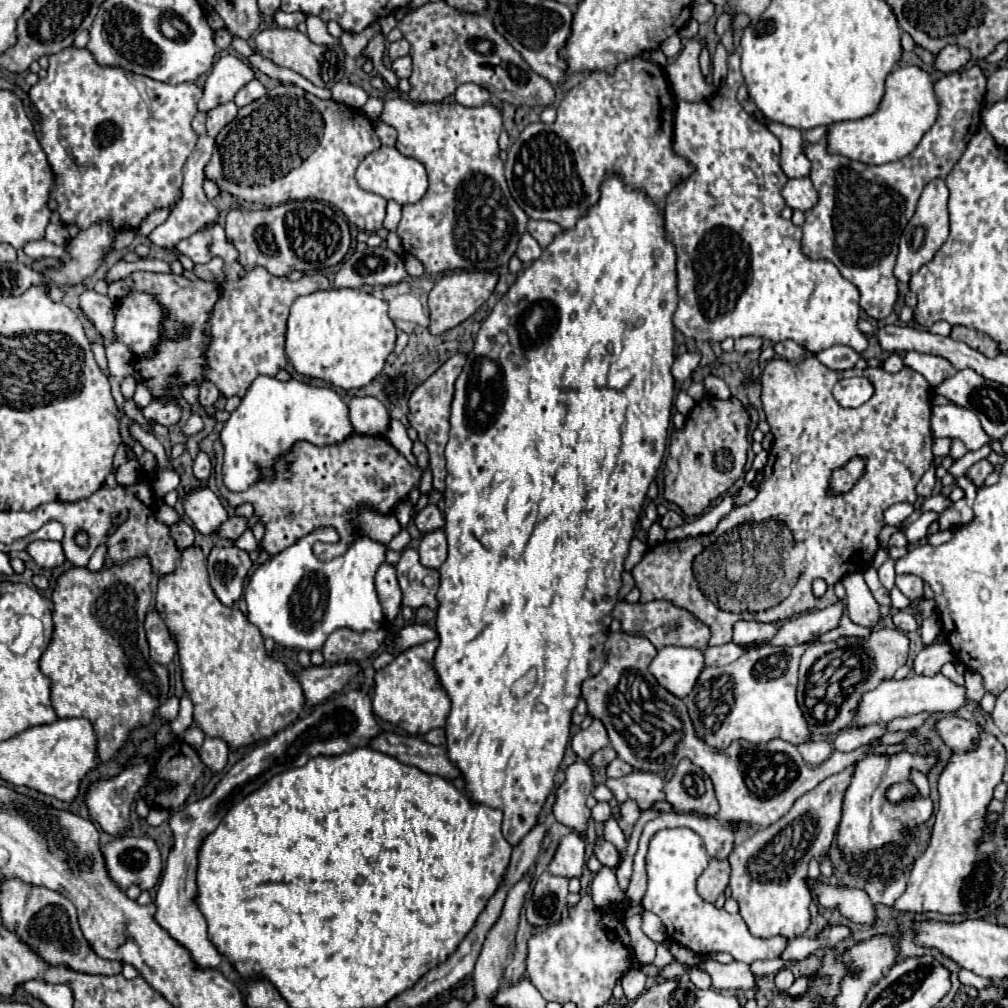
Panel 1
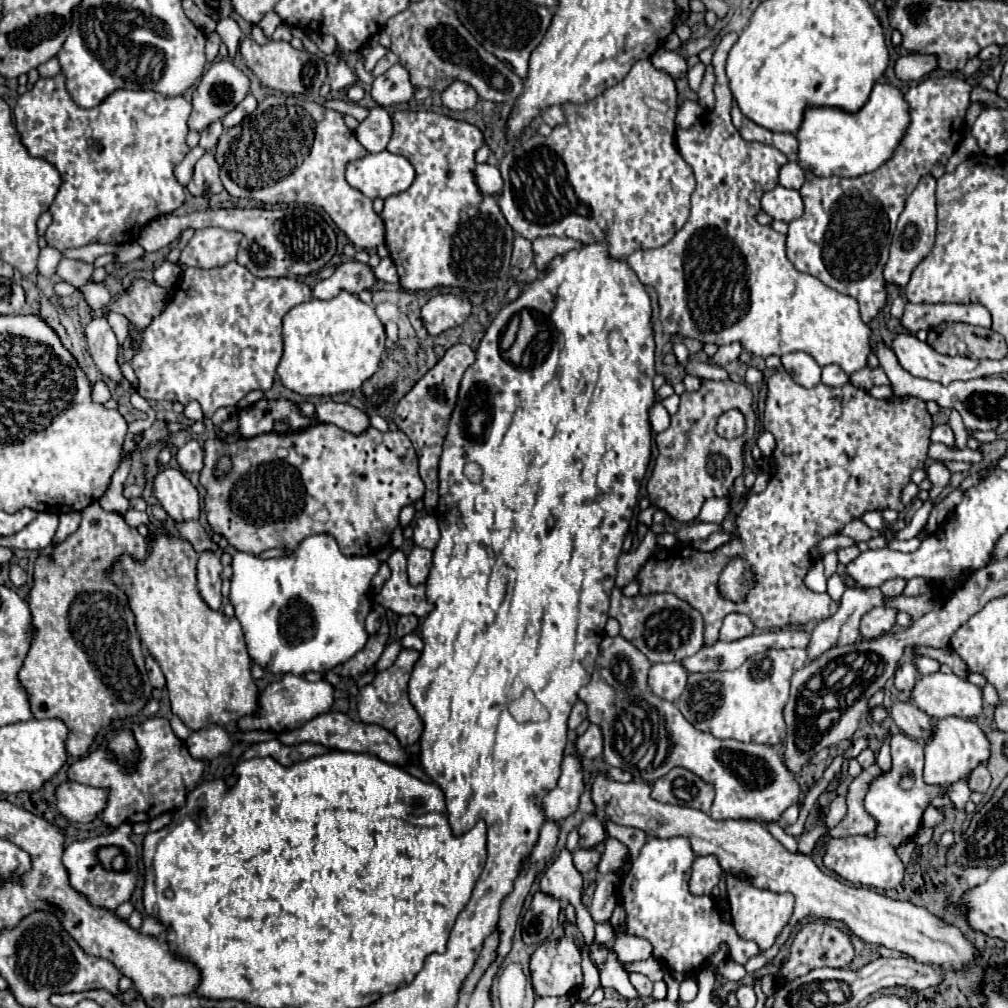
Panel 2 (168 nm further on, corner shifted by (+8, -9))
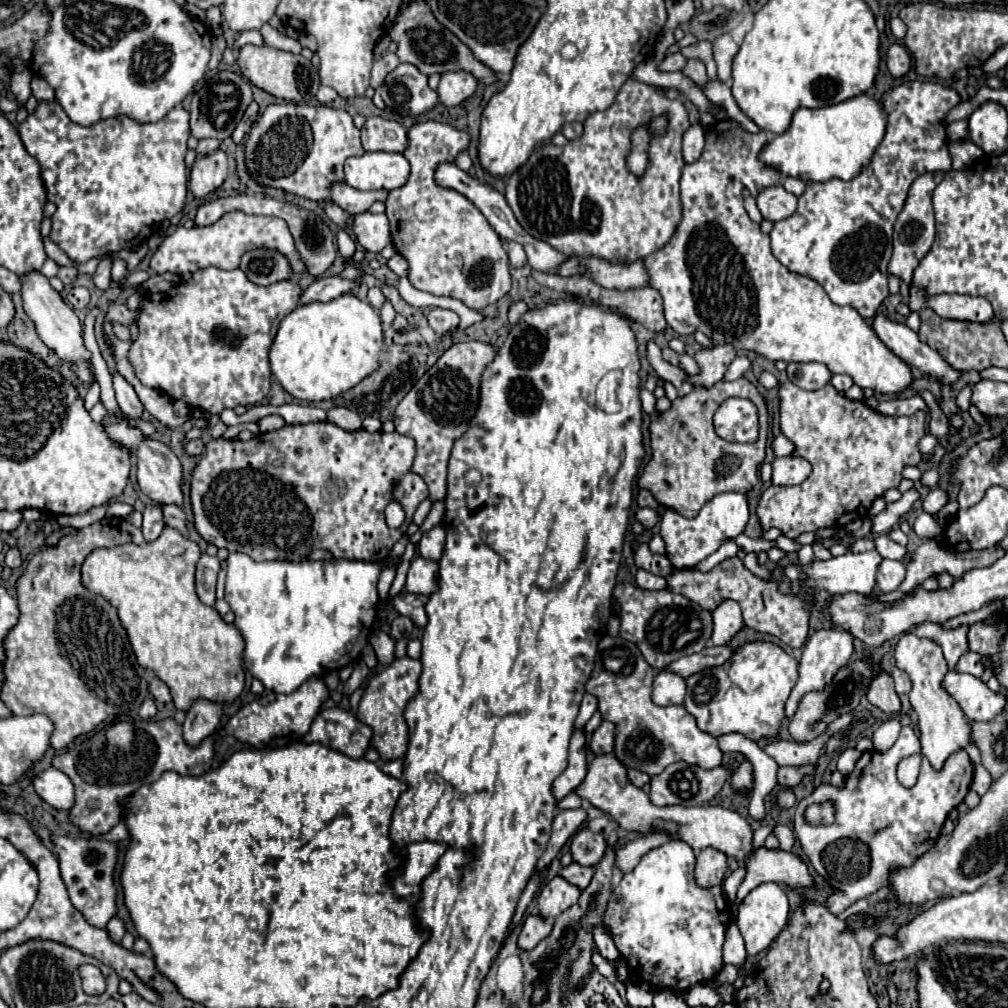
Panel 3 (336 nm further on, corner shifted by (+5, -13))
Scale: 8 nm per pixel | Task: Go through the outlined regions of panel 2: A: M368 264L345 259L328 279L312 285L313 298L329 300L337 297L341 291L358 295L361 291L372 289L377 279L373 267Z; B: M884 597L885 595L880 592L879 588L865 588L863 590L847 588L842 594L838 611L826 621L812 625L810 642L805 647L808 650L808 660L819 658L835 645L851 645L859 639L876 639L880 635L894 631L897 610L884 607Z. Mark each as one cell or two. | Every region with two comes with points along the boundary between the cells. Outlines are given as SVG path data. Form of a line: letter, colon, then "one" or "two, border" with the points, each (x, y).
A: one
B: two, border (882, 606), (873, 606), (860, 619), (858, 625), (860, 638)

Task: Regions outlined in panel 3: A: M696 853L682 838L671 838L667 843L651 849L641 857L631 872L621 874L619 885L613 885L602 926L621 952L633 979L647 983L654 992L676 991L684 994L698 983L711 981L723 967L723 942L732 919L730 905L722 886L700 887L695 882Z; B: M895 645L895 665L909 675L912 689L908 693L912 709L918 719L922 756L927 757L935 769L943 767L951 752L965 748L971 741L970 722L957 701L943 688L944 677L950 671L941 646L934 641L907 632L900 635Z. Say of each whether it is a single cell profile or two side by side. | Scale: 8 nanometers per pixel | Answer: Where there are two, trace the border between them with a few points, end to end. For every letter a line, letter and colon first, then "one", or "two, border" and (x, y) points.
A: one
B: one

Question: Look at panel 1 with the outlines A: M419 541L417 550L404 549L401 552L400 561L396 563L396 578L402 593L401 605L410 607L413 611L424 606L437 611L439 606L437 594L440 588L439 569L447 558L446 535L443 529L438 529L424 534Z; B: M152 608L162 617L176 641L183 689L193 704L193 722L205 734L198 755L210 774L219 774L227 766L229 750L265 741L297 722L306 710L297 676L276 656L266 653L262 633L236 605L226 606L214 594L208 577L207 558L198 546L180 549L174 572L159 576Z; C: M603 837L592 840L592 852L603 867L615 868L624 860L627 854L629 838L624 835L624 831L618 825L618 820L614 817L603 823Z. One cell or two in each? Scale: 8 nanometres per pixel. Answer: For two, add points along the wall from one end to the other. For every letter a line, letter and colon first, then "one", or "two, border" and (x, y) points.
A: two, border (417, 550), (419, 561), (423, 565), (438, 570)
B: two, border (205, 736), (221, 737), (230, 749)
C: two, border (602, 837), (618, 851), (619, 863)

